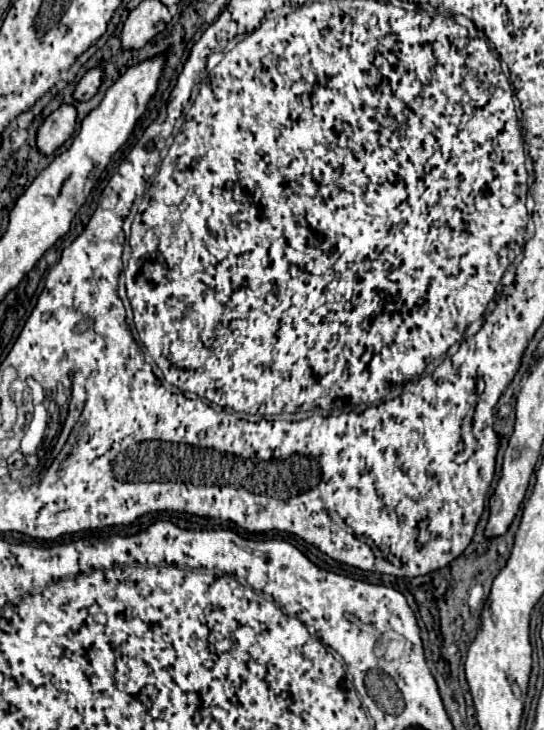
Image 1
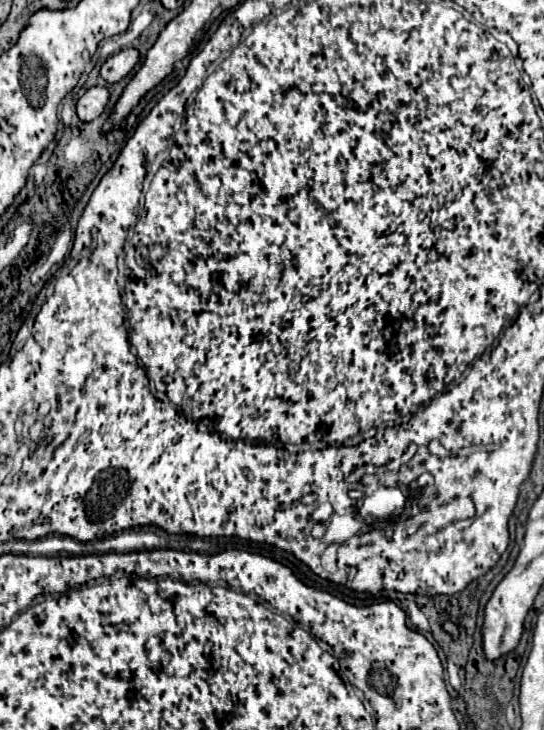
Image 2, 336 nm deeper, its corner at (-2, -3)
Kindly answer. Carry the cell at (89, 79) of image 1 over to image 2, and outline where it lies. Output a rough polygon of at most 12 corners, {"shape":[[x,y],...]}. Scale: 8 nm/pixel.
{"shape":[[137,48],[113,54],[101,68],[107,84],[125,78],[139,62]]}

